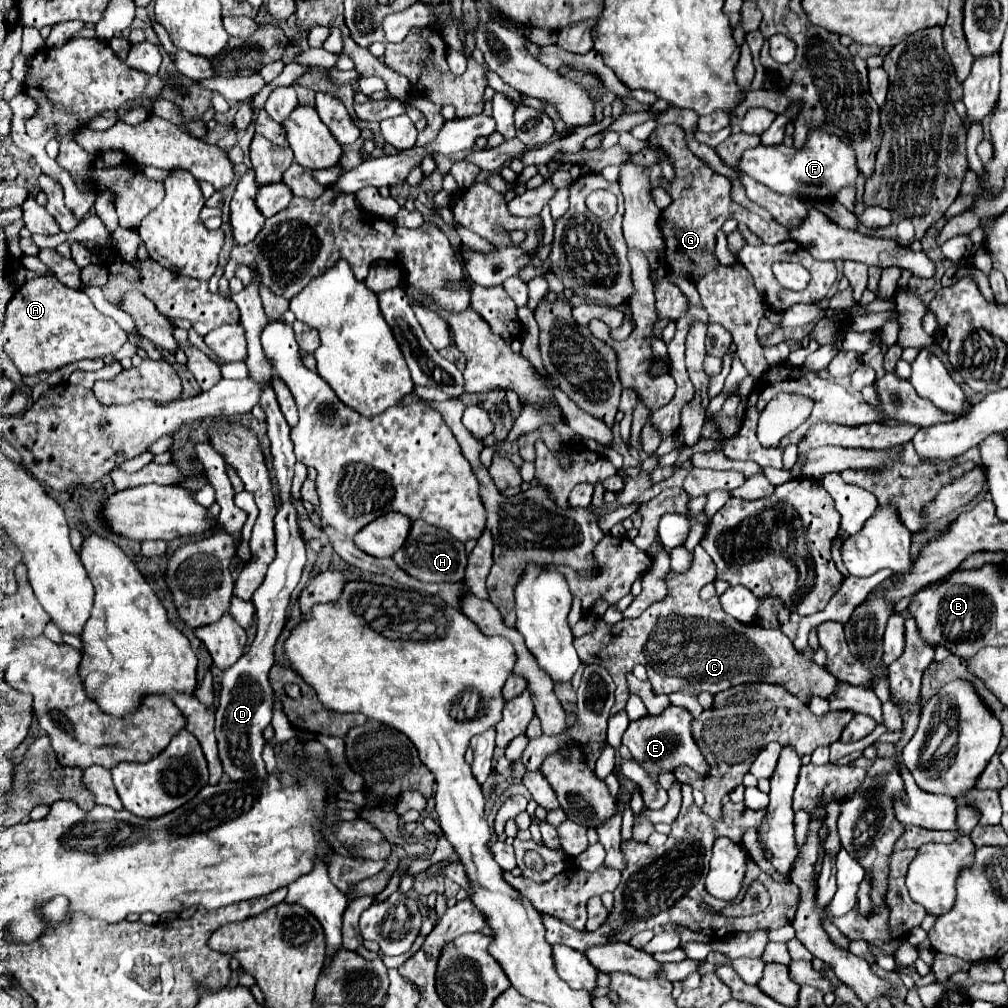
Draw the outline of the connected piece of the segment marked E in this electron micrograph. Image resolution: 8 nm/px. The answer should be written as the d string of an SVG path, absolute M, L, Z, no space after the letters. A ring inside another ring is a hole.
M669 705L659 717L643 717L639 721L631 721L623 733L623 745L633 753L633 759L651 773L653 779L657 779L657 771L673 771L681 763L689 765L693 771L699 771L699 775L705 775L707 763L691 737L691 719L691 713L683 707Z

